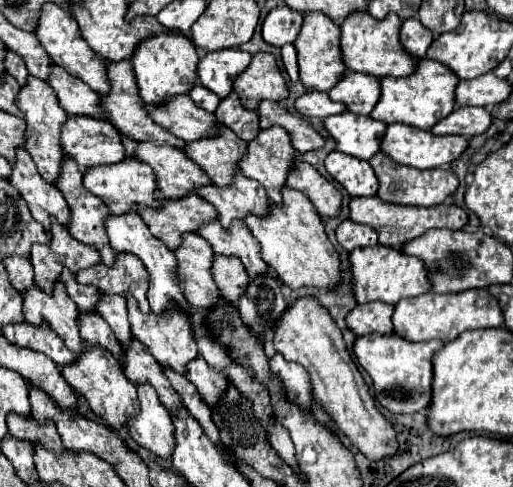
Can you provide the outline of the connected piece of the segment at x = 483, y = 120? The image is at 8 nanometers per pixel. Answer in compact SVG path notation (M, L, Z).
M457 107L445 119L431 127L433 135L461 135L465 139L481 135L491 125L491 115L485 107Z

